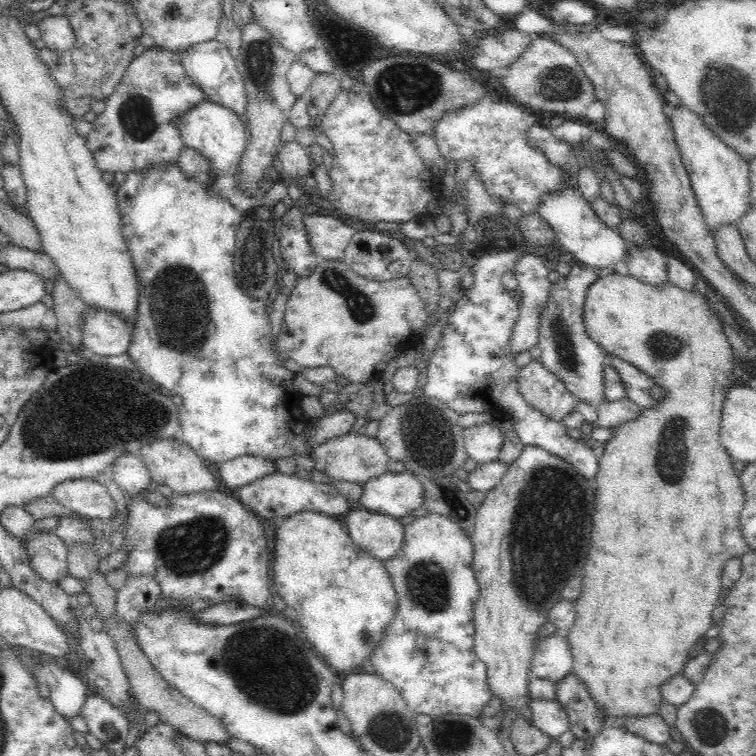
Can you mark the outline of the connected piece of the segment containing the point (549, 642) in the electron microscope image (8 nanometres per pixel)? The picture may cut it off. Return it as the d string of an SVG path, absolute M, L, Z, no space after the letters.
M565 633L539 638L529 668L530 676L557 683L572 668L572 655Z

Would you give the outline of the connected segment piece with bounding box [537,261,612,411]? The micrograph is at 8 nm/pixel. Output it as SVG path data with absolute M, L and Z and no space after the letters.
M570 261L572 270L569 278L560 278L556 284L551 284L548 294L548 304L540 314L539 342L540 363L560 379L568 392L576 399L592 405L596 409L605 403L604 394L604 362L606 353L593 342L588 334L583 320L583 309L588 288L605 273L612 273L612 269L593 269Z

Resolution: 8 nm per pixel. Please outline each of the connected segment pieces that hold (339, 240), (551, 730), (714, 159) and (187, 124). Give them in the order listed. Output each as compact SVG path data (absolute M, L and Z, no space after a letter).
M318 213L306 214L303 221L318 260L342 260L355 229L332 216Z
M556 699L532 700L528 716L530 722L550 739L558 739L569 730L566 711Z
M680 105L669 117L682 164L688 173L690 186L694 191L696 203L704 215L708 233L713 236L722 225L736 225L751 206L751 184L749 162L744 161L736 151L730 149L716 133L704 124L700 115Z
M210 99L202 101L200 104L188 109L181 117L175 120L183 145L196 149L198 155L208 159L210 167L210 179L219 180L231 176L234 180L234 187L244 193L239 186L237 174L239 173L240 161L242 160L244 149L247 145L247 127L230 109L224 105L216 104Z

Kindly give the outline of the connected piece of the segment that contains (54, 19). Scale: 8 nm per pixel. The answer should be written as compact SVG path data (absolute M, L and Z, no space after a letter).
M65 14L48 15L39 21L37 25L40 28L41 38L48 49L59 54L73 49L76 35Z

